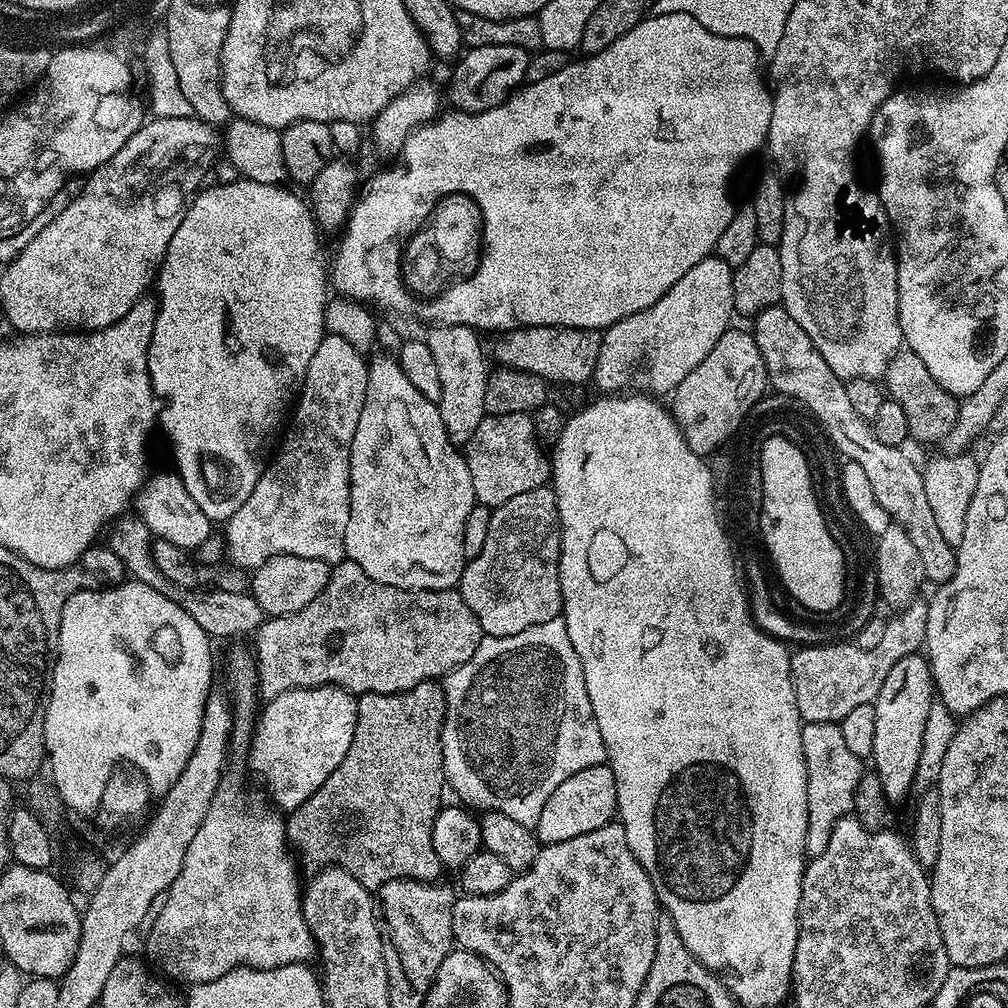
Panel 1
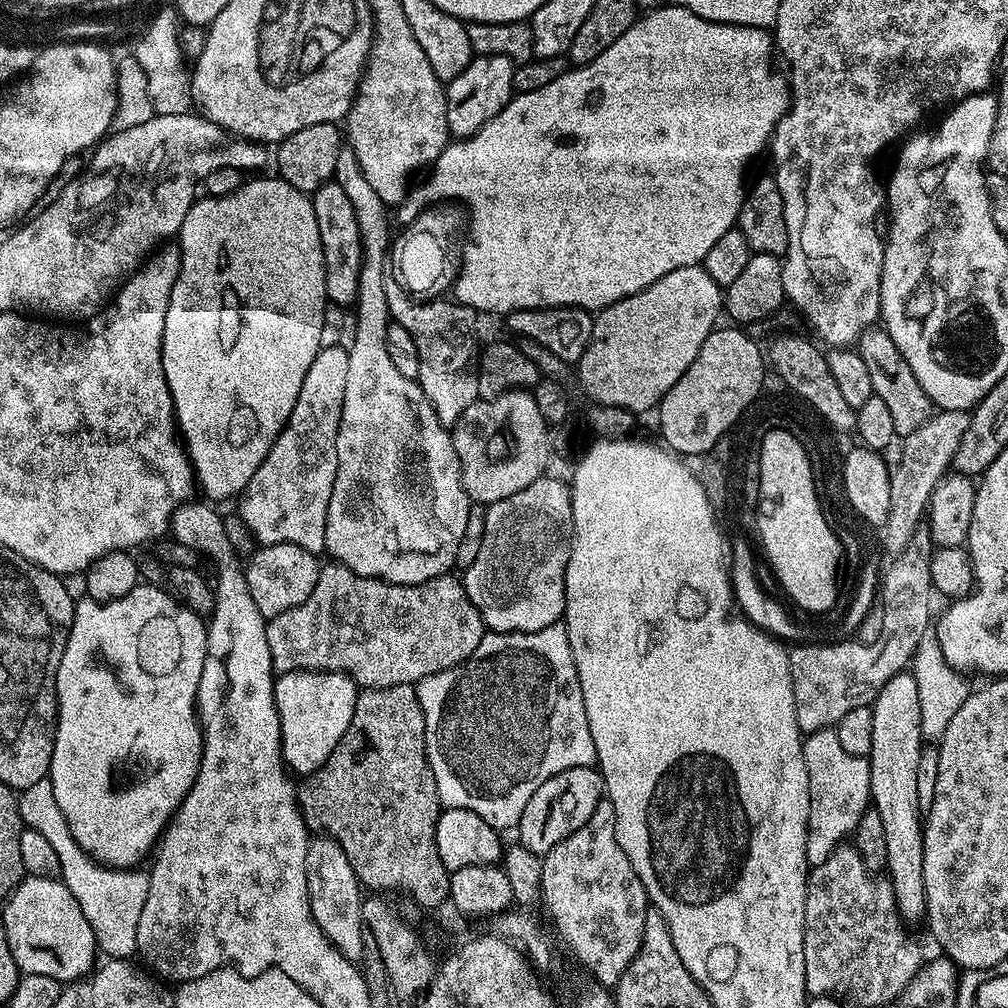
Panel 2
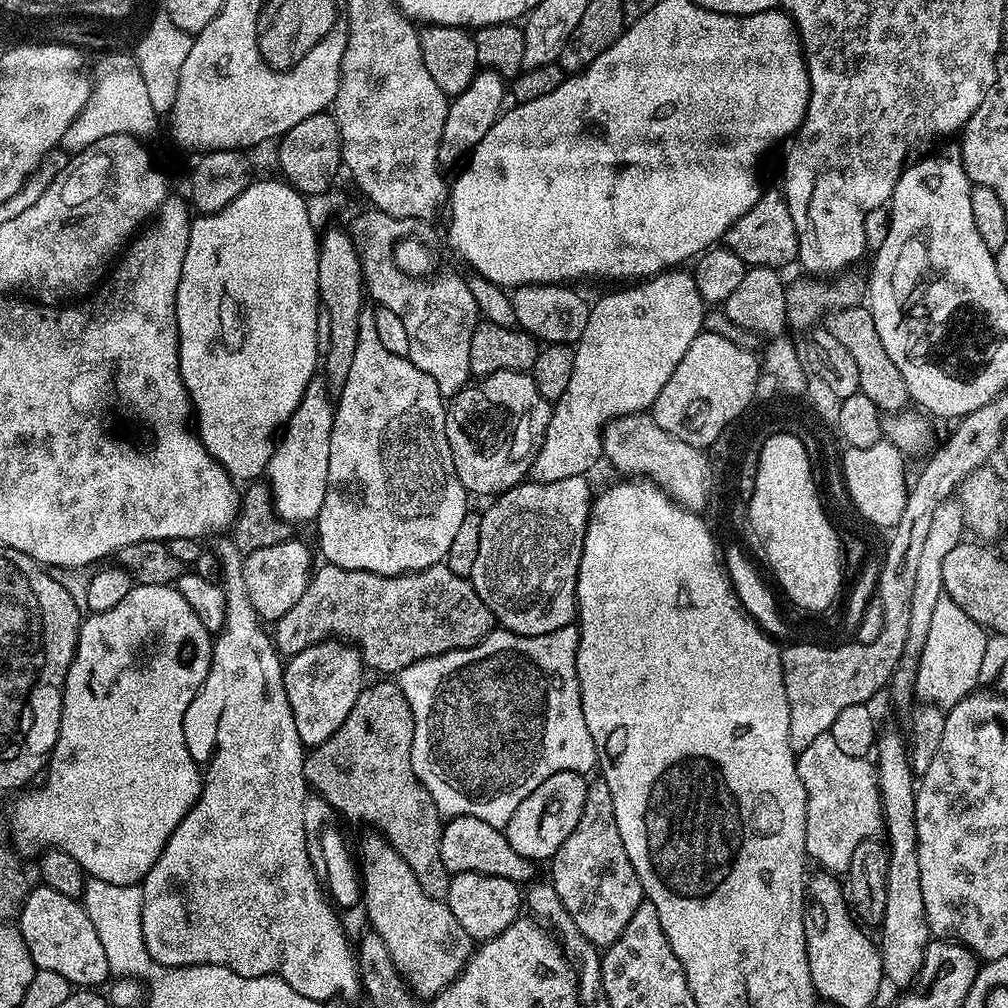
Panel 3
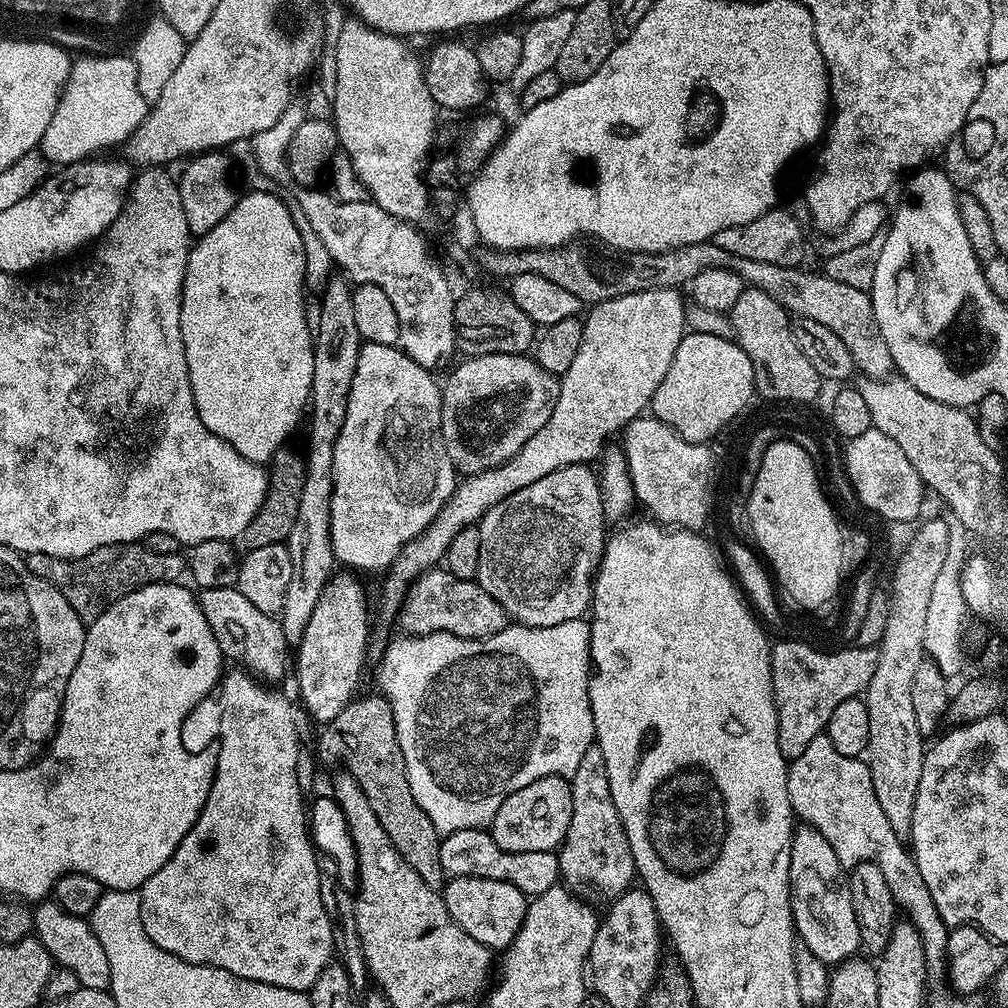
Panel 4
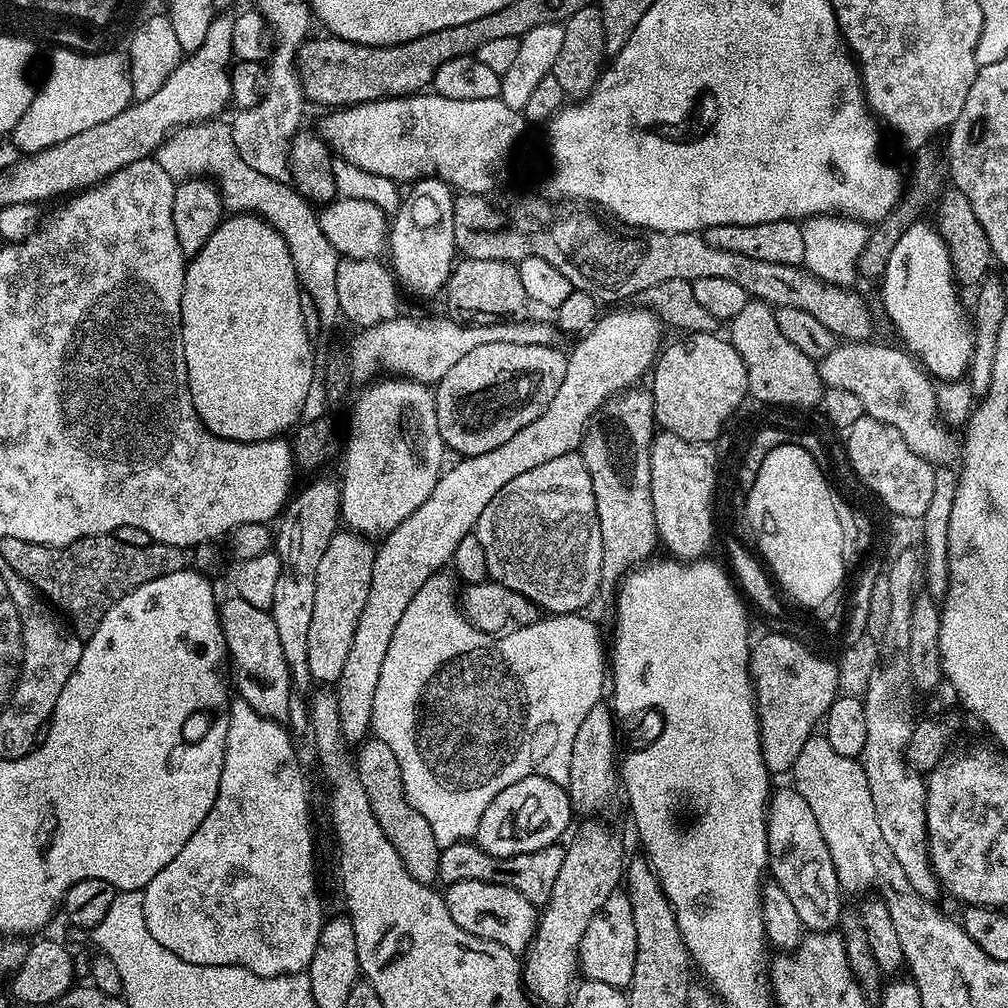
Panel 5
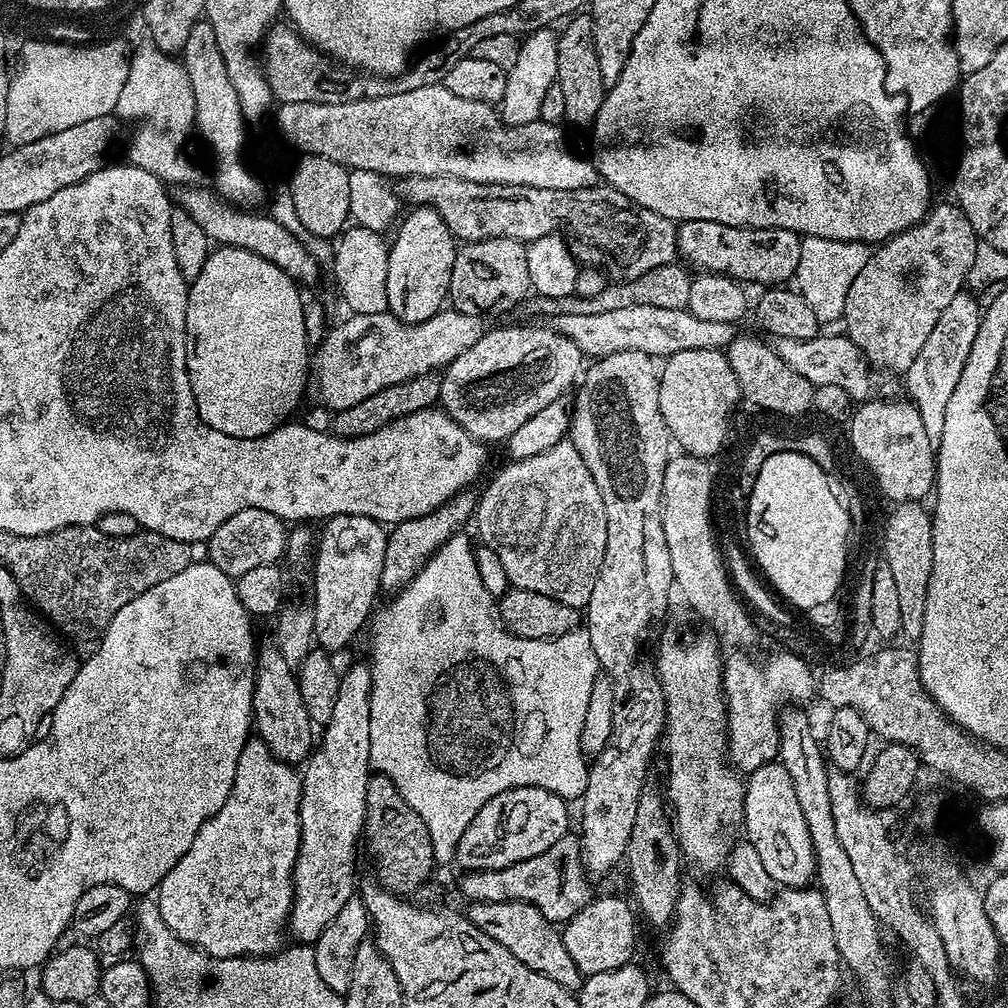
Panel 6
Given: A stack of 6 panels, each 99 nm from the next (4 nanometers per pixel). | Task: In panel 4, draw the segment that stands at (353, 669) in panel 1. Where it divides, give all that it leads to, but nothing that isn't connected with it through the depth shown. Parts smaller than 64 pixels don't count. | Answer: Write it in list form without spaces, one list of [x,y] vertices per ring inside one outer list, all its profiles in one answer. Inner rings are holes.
[[[443,566],[423,572],[411,584],[398,613],[398,624],[404,627],[405,633],[413,636],[425,636],[431,632],[449,632],[458,638],[466,638],[467,640],[488,640],[494,634],[501,632],[503,628],[507,628],[509,623],[508,611],[498,602],[494,602],[494,598],[490,598],[490,594],[486,594],[486,590],[482,590],[480,584],[475,580],[458,578],[454,574],[450,574],[448,569]]]

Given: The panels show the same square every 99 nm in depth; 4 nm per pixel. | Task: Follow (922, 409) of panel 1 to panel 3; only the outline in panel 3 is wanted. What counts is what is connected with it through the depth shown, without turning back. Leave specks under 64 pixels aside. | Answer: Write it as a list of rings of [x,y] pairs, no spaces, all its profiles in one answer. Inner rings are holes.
[[[859,306],[830,313],[826,317],[826,327],[854,357],[854,363],[858,365],[860,392],[866,394],[866,398],[870,398],[870,402],[874,402],[874,406],[878,406],[881,413],[905,411],[910,404],[906,381],[898,371],[898,366],[894,366],[890,354],[886,354],[886,349],[882,346],[882,338],[878,338],[878,330],[874,330],[874,318],[870,309],[867,306]]]

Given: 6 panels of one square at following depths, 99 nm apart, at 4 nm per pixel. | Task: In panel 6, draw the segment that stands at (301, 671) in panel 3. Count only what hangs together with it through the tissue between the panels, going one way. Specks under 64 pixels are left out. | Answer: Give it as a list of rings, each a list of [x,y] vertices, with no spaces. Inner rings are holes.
[[[337,511],[329,515],[322,527],[324,529],[318,532],[314,544],[316,565],[312,568],[310,601],[312,626],[315,643],[321,649],[336,654],[353,638],[363,622],[365,625],[377,603],[376,592],[381,589],[382,558],[388,538],[381,521],[349,512]]]

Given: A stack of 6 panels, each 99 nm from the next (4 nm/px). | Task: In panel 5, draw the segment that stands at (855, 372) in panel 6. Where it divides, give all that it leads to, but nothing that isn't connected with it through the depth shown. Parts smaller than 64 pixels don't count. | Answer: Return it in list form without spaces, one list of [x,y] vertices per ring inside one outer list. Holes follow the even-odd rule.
[[[840,342],[837,343],[826,358],[818,361],[820,381],[830,388],[838,390],[850,390],[850,394],[857,396],[862,402],[865,413],[872,416],[878,422],[886,426],[894,426],[898,434],[923,460],[927,460],[933,466],[947,465],[952,455],[957,455],[958,444],[948,437],[949,429],[940,417],[936,404],[936,393],[933,381],[924,371],[923,367],[903,347],[891,348],[888,344],[876,344],[877,342]]]

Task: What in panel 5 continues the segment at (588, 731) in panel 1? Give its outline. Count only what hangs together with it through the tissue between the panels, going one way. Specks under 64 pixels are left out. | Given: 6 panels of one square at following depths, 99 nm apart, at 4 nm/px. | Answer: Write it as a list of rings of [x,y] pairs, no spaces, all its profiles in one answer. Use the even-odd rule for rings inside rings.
[[[431,583],[424,584],[422,590],[418,590],[418,594],[414,594],[414,598],[410,598],[410,606],[406,606],[406,610],[402,613],[402,619],[398,621],[398,626],[394,630],[394,638],[390,638],[390,646],[386,650],[386,659],[382,661],[382,675],[378,677],[378,690],[374,690],[374,714],[372,715],[371,731],[374,733],[375,739],[386,742],[386,746],[390,746],[390,750],[394,750],[394,758],[398,758],[398,766],[402,769],[402,786],[406,798],[410,802],[410,806],[414,806],[414,810],[418,810],[418,814],[422,814],[422,818],[426,818],[426,822],[430,822],[430,830],[434,830],[434,842],[438,842],[438,846],[443,850],[454,846],[460,840],[471,841],[478,830],[478,822],[482,822],[482,814],[486,814],[486,806],[490,806],[490,802],[498,794],[502,794],[502,790],[506,790],[506,786],[514,786],[514,782],[522,782],[522,778],[530,778],[531,776],[541,776],[542,778],[550,778],[550,782],[555,784],[567,785],[570,778],[570,750],[574,750],[574,734],[578,734],[578,726],[582,726],[582,718],[586,718],[586,714],[590,710],[590,706],[601,703],[603,694],[606,692],[606,650],[600,646],[600,632],[596,629],[596,624],[592,620],[587,620],[584,614],[554,614],[549,618],[542,618],[536,623],[526,628],[513,630],[509,636],[499,635],[495,638],[482,639],[482,633],[478,631],[467,620],[463,611],[458,607],[458,600],[452,596],[443,596],[442,593],[436,592],[432,596]]]

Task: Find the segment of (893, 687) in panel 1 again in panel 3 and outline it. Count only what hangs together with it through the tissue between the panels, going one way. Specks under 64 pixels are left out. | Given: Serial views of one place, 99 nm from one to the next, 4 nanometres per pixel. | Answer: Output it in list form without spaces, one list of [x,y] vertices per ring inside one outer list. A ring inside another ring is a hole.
[[[896,732],[879,733],[874,749],[874,763],[884,811],[882,836],[886,841],[889,860],[886,866],[886,908],[878,925],[878,947],[885,981],[889,985],[908,986],[920,973],[922,958],[930,939],[926,905],[922,903],[922,874],[918,874],[918,826],[914,822],[918,780],[912,771],[909,745],[905,737],[903,740]]]

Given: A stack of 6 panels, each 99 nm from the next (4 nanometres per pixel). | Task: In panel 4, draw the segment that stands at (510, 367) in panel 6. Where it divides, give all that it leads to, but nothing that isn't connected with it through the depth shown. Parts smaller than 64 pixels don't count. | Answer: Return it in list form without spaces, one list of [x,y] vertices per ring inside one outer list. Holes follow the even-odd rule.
[[[482,354],[481,356],[469,355],[469,360],[464,360],[448,376],[448,381],[442,384],[442,438],[446,450],[450,454],[452,464],[457,473],[464,476],[473,476],[491,468],[502,466],[554,414],[554,406],[558,402],[560,382],[557,376],[542,370],[542,366],[531,355],[515,356],[514,354]]]

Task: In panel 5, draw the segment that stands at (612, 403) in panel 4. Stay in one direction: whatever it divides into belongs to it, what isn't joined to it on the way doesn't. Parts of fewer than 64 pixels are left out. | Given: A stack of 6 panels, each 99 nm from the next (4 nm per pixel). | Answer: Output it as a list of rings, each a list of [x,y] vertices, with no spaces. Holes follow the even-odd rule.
[[[620,306],[605,312],[608,313],[605,316],[603,313],[583,333],[584,338],[576,349],[567,353],[566,378],[562,378],[562,386],[558,386],[558,394],[554,394],[545,412],[534,418],[530,426],[522,426],[514,438],[502,442],[498,450],[457,459],[453,468],[451,465],[441,472],[430,498],[426,498],[406,522],[398,522],[398,526],[379,541],[374,574],[370,574],[370,594],[366,606],[362,606],[362,618],[358,618],[350,654],[334,685],[341,730],[349,745],[359,745],[369,735],[374,714],[374,690],[378,690],[382,661],[386,659],[390,638],[394,638],[402,613],[406,606],[410,606],[410,598],[433,579],[431,576],[443,564],[451,561],[454,550],[458,550],[458,542],[475,529],[490,498],[494,498],[510,478],[518,478],[518,474],[526,474],[526,470],[534,470],[534,466],[542,466],[542,462],[577,451],[584,443],[588,425],[603,404],[616,393],[639,385],[643,381],[640,379],[643,376],[645,379],[655,365],[662,348],[662,324],[657,315],[639,306]]]

